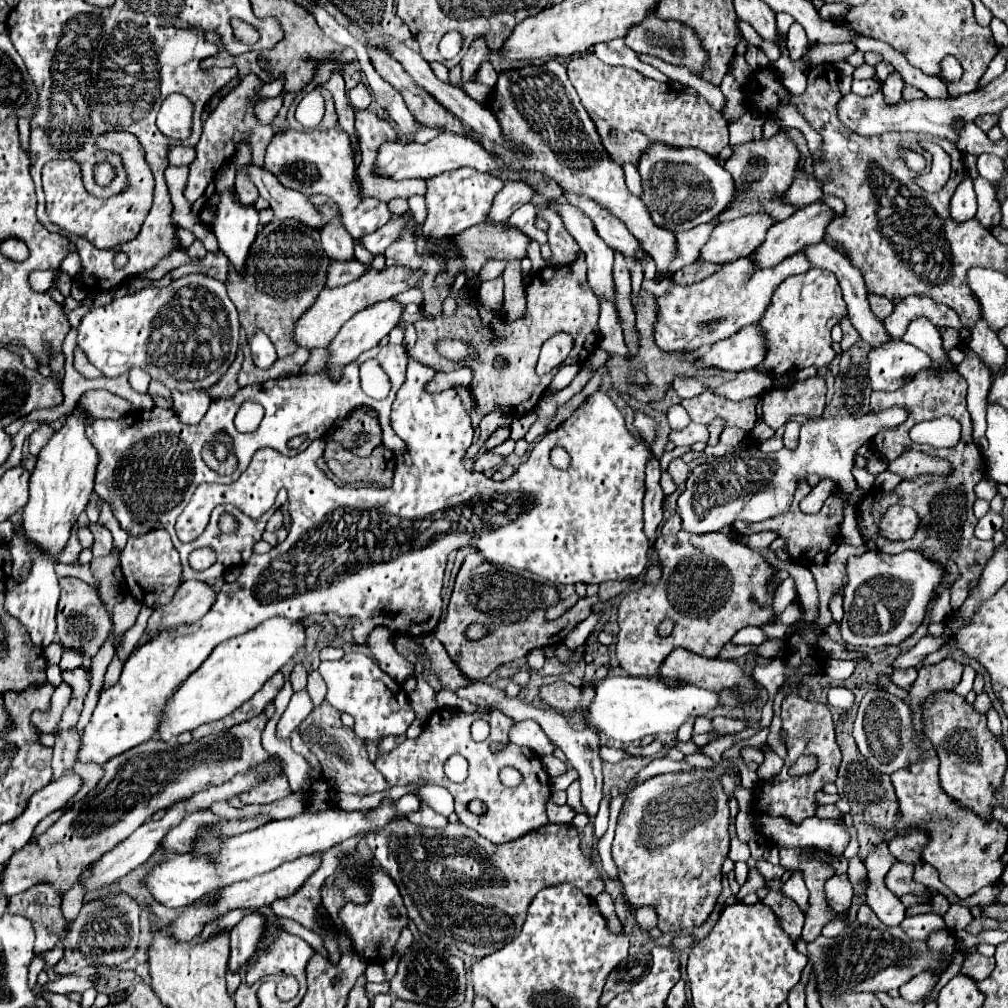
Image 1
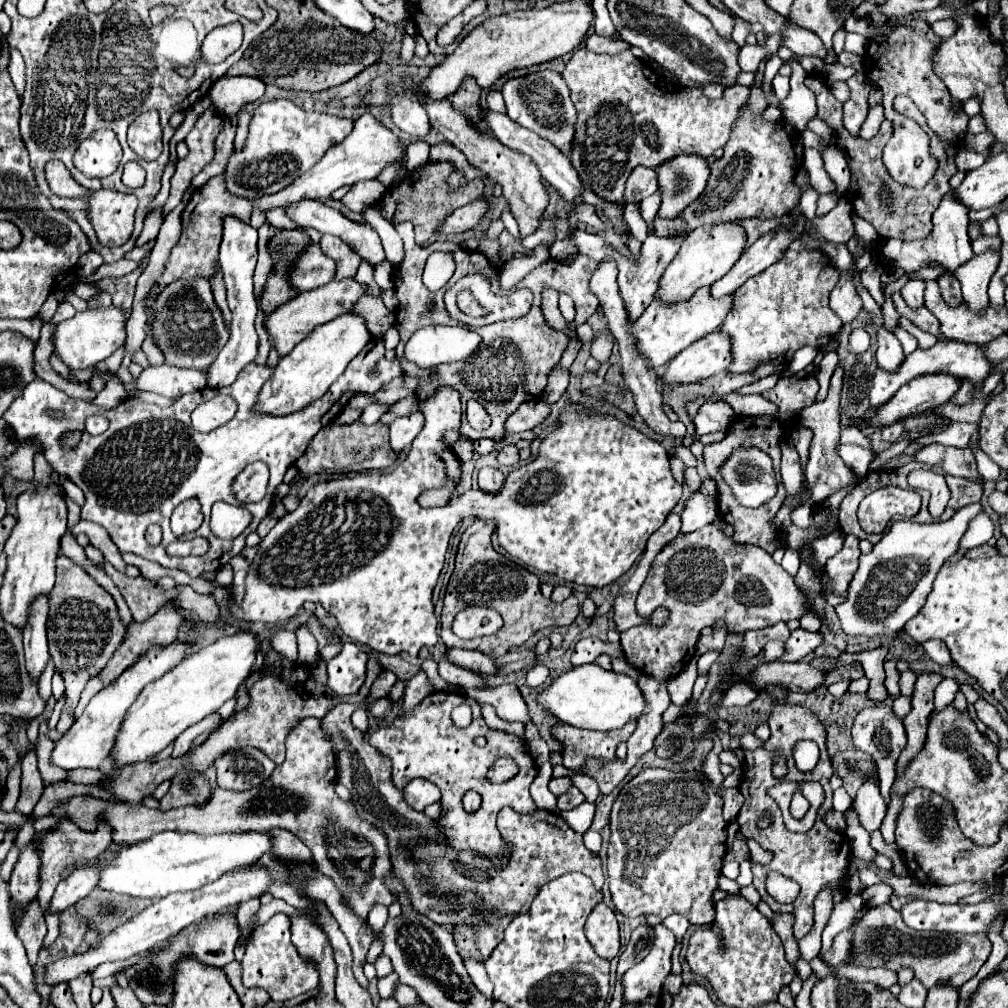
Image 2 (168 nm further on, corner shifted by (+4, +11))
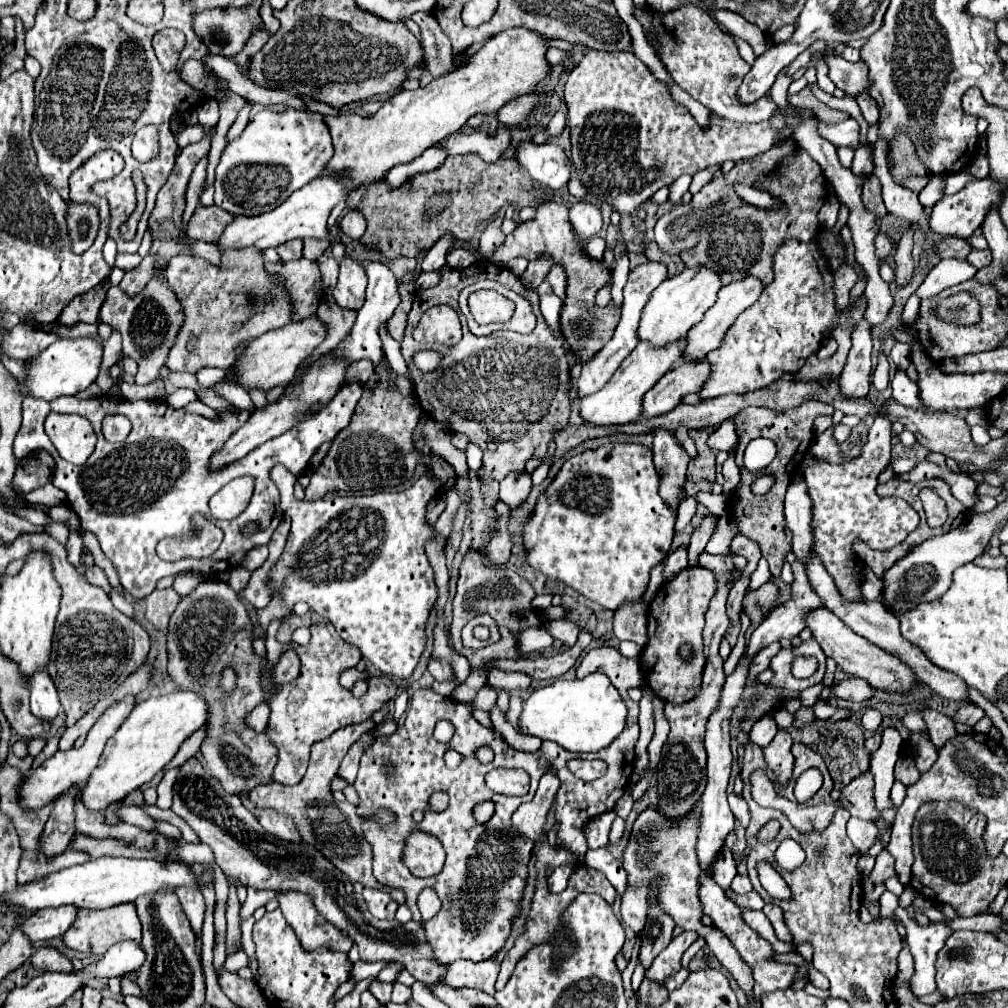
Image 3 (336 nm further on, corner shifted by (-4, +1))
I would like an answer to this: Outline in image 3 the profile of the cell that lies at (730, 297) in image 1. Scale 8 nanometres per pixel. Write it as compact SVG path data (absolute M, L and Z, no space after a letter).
M678 338L674 342L666 342L662 346L654 346L648 340L642 340L632 354L622 362L622 366L616 370L616 374L606 382L606 386L602 390L598 390L596 394L590 394L586 398L582 398L580 404L580 416L590 422L590 424L600 424L600 426L610 426L610 424L628 424L628 422L636 422L638 416L642 414L642 400L644 394L666 374L672 370L672 366L684 358L684 348L686 348L688 340Z

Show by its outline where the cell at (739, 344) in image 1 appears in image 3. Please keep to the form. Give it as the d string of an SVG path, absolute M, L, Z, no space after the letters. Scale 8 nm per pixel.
M702 358L698 362L684 360L680 366L664 374L656 382L656 386L644 396L642 414L646 418L652 418L674 410L678 404L682 404L684 396L700 392L704 388L710 372L712 366L708 358Z

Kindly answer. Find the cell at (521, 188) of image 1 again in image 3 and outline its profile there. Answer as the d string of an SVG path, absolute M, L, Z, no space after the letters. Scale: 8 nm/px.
M444 234L436 240L436 244L430 248L430 252L426 254L424 262L422 262L422 270L438 270L440 266L446 264L446 254L450 252L450 248L454 246L454 238L450 234Z

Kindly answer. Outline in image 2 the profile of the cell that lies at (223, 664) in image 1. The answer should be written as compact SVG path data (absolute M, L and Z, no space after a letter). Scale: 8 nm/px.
M240 632L234 636L224 636L214 644L200 648L196 654L182 660L176 668L166 672L162 678L148 684L132 708L128 708L120 732L116 734L116 744L110 752L112 768L132 766L144 762L162 752L170 742L176 740L180 732L188 726L200 722L208 714L216 712L226 700L234 698L242 680L248 678L250 668L256 660L258 642L252 634Z

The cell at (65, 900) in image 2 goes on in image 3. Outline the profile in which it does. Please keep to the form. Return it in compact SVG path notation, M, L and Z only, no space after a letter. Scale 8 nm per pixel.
M60 906L60 908L48 908L48 910L38 910L26 924L24 924L24 934L32 942L44 942L56 936L62 936L74 922L78 914L78 906Z

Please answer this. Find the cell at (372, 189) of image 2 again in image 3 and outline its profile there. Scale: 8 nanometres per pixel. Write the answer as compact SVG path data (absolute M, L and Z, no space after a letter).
M352 210L340 220L340 226L350 238L360 238L364 234L364 230L366 230L366 218L364 218L362 212Z

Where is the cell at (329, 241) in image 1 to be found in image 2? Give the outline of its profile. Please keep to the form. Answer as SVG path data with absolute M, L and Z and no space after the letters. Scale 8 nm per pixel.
M322 236L320 248L324 254L328 254L336 262L336 276L334 280L344 280L344 278L354 278L356 270L360 266L360 256L352 252L340 238L336 236Z

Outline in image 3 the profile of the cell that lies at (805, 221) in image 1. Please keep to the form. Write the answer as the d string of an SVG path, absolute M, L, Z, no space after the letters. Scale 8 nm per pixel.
M748 274L748 276L744 276L744 278L736 280L736 282L730 282L730 284L722 286L716 304L714 304L714 306L704 314L704 318L702 318L696 326L692 326L692 330L688 332L688 346L686 346L684 356L690 358L690 360L700 360L700 358L704 358L710 350L714 350L716 346L720 346L720 342L722 342L722 338L724 338L728 326L732 326L732 322L738 318L738 314L740 314L742 310L746 310L748 306L752 306L752 304L760 298L762 290L764 290L764 282L758 280L758 278L752 276L752 274Z

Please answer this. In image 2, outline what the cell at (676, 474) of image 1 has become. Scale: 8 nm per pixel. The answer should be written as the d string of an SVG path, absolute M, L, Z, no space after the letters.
M686 468L686 486L688 486L688 490L690 490L692 494L694 494L694 492L700 492L702 480L700 480L696 468Z

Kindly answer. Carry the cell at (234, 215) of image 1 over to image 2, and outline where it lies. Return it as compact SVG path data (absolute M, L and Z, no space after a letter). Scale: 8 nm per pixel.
M232 216L224 218L224 240L220 244L220 268L224 274L224 284L228 292L228 306L232 310L232 324L230 324L230 340L220 350L220 356L214 360L212 368L208 368L208 388L222 388L230 386L238 372L250 364L256 358L258 352L258 334L254 330L254 318L256 318L256 300L252 290L252 274L258 258L258 232Z

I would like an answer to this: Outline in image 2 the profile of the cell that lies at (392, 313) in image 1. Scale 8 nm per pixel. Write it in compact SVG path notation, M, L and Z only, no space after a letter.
M354 312L342 314L340 318L318 326L312 334L306 336L296 348L284 356L278 366L274 368L272 376L264 382L264 388L258 392L258 402L252 408L260 414L272 416L286 416L306 408L310 402L318 400L328 392L332 382L346 370L350 360L370 342L370 332L360 316Z

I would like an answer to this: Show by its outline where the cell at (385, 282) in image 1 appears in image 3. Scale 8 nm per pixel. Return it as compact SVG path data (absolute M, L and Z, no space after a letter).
M318 314L308 316L304 320L298 320L298 322L290 322L282 328L268 330L260 338L252 340L246 354L236 362L236 372L240 374L240 384L246 390L258 386L264 392L274 388L274 386L286 386L294 378L300 362L304 358L308 358L314 352L314 348L326 340L326 336L328 336L328 328L318 318Z

